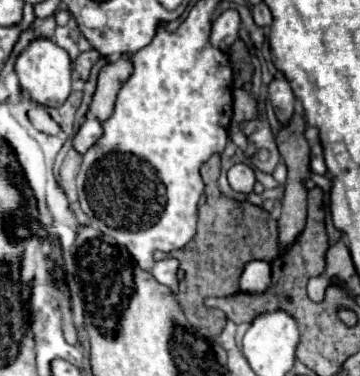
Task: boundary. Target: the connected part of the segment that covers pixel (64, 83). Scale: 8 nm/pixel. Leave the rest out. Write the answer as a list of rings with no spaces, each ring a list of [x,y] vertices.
[[[36,39],[30,43],[28,49],[24,49],[18,59],[16,59],[16,75],[20,81],[20,87],[24,91],[28,91],[28,95],[32,97],[32,101],[44,105],[44,107],[60,107],[72,87],[72,65],[70,65],[70,57],[68,53],[58,47],[56,43],[52,43],[50,39]]]

